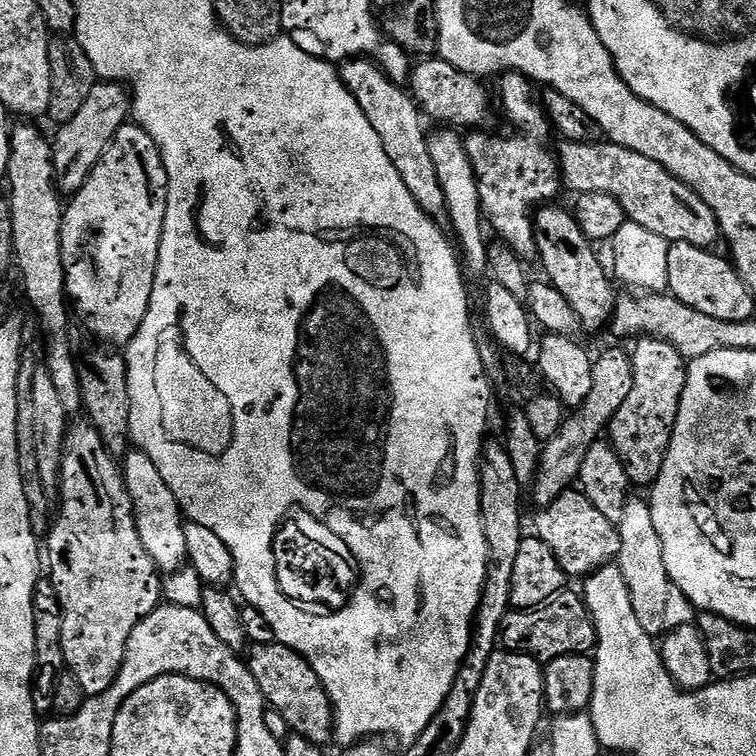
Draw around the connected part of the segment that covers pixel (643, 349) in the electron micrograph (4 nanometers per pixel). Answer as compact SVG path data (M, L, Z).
M645 336L635 341L636 349L631 349L634 384L622 402L622 410L614 414L610 425L610 445L624 467L624 475L636 484L651 486L656 483L664 465L670 446L672 431L680 409L680 395L686 386L688 364L670 342L653 336Z

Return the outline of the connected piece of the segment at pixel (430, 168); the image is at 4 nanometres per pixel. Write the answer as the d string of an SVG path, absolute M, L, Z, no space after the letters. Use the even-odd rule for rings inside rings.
M357 57L345 61L341 65L339 73L343 84L350 90L352 97L358 102L359 108L366 114L367 121L370 122L374 127L375 133L378 134L379 140L383 144L385 159L389 160L392 164L395 175L399 177L400 181L405 183L405 191L411 194L411 197L418 202L428 216L431 216L431 218L438 222L445 221L447 219L447 212L445 209L444 192L442 186L440 186L440 181L438 181L434 162L432 162L432 157L430 157L429 137L427 132L424 132L422 124L422 122L424 123L424 118L415 99L401 85L393 83L385 75L383 69L371 59Z

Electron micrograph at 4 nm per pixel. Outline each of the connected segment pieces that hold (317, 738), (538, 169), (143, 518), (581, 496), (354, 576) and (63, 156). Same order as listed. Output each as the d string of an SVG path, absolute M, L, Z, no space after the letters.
M279 642L252 644L247 652L246 663L250 674L254 674L254 682L258 682L258 690L262 690L265 701L286 718L289 729L315 744L331 745L334 740L334 709L310 662Z
M521 72L503 73L499 80L500 104L517 132L509 136L491 136L488 132L480 132L484 130L472 130L463 137L463 141L466 154L472 160L487 227L492 227L500 235L497 237L522 261L530 262L538 256L534 209L551 205L557 199L555 196L562 192L562 173L557 153L548 145L548 113L538 99L538 92L536 96L533 81Z
M132 450L123 457L122 471L128 493L132 499L132 509L136 511L136 529L142 540L142 546L164 574L177 571L187 559L184 516L179 501L174 498L173 491L166 486L162 474L158 474L158 466L150 462L145 452Z
M568 489L557 498L556 503L543 507L536 516L534 526L535 535L550 547L567 577L587 577L613 563L620 555L619 527L580 490Z
M286 522L286 524L288 526L280 530L276 540L269 538L268 541L268 552L272 550L274 566L278 570L272 572L272 576L280 576L280 578L272 578L272 581L276 583L281 599L284 599L291 608L294 608L294 598L310 604L320 604L320 606L326 602L326 608L337 608L337 610L338 606L346 607L348 604L346 598L354 598L360 592L364 571L350 572L342 560L338 560L324 548L304 538L296 526L298 522Z
M96 82L89 87L88 95L82 102L82 110L74 114L69 124L59 125L57 132L60 133L56 140L54 136L51 141L56 186L61 193L75 194L83 186L86 178L90 178L94 166L98 166L98 162L104 157L105 150L118 130L129 123L132 115L132 97L125 85L119 82Z

